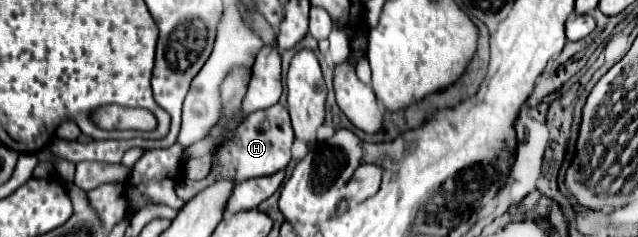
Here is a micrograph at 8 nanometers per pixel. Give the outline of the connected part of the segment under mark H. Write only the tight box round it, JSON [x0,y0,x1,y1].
[178,104,294,202]

